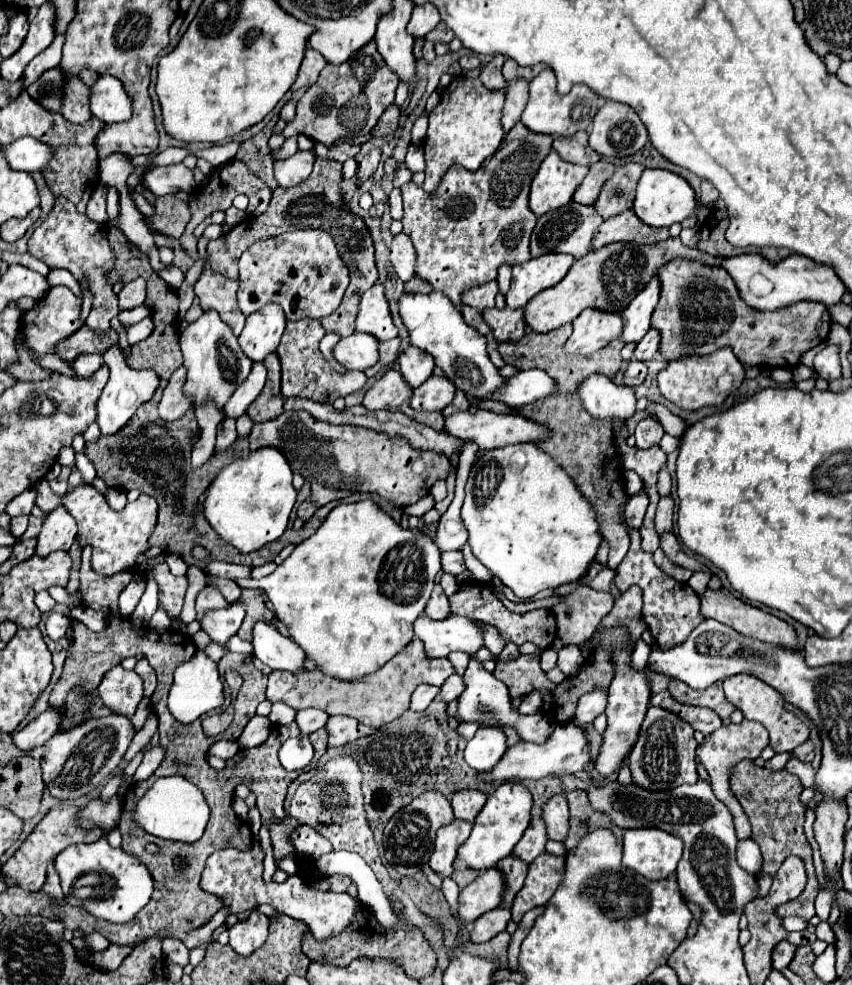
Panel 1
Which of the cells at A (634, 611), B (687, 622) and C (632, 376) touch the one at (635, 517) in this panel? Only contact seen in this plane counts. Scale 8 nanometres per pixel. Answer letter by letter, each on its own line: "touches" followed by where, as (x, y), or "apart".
A: apart
B: touches (625, 518)
C: apart

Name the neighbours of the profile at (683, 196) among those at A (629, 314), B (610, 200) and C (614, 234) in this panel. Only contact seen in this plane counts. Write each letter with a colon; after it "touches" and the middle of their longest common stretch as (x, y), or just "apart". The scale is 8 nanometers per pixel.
A: apart
B: touches (636, 186)
C: touches (646, 222)

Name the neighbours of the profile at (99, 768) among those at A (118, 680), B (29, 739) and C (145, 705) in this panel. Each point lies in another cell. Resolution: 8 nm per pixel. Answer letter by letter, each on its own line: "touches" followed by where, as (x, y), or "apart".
A: touches (123, 714)
B: touches (41, 745)
C: touches (133, 724)

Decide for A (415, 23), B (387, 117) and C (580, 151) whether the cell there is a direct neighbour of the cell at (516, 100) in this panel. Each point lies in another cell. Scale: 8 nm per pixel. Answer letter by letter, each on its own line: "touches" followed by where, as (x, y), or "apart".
A: apart
B: apart
C: apart

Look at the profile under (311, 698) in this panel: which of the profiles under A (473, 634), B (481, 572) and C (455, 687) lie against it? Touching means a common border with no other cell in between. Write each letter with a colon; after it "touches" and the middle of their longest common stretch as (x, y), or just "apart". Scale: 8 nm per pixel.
A: touches (425, 651)
B: apart
C: touches (446, 678)

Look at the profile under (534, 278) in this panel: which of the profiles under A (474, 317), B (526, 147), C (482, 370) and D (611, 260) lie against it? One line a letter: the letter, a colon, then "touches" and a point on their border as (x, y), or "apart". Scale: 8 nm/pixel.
A: apart
B: touches (521, 263)
C: apart
D: touches (559, 281)

